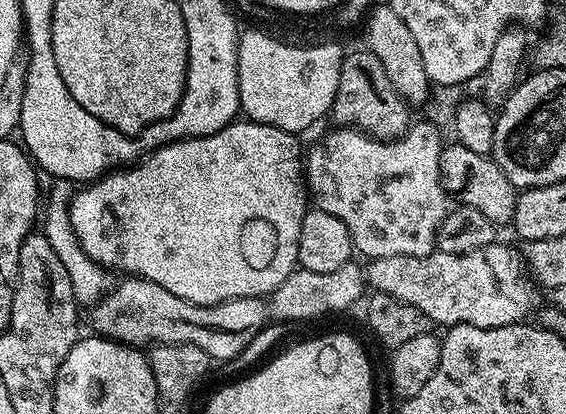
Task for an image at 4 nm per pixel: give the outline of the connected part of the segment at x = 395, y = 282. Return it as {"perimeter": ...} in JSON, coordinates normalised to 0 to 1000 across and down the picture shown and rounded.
{"perimeter":[[[873,582],[864,599],[823,616],[767,604],[765,614],[751,621],[677,621],[657,628],[652,645],[643,647],[643,659],[650,691],[661,705],[675,703],[698,715],[705,727],[733,737],[737,746],[747,746],[767,785],[830,780],[841,790],[894,790],[933,773],[951,749],[952,693],[924,643],[922,609],[885,585]]]}

